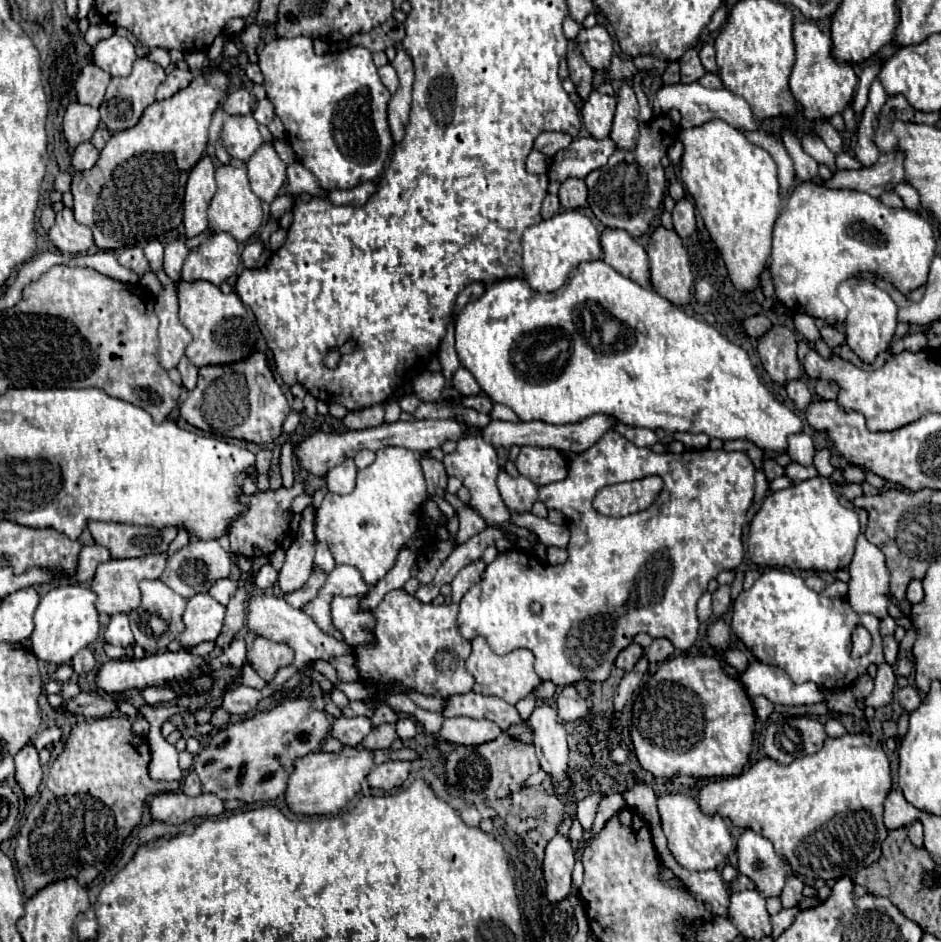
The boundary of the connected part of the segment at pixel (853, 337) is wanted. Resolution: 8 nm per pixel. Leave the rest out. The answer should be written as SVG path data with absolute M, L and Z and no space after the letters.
M850 279L840 285L838 289L840 299L848 307L848 317L846 317L846 343L848 347L866 363L872 365L880 353L884 353L894 337L896 331L896 303L890 299L886 291L876 287L868 279Z

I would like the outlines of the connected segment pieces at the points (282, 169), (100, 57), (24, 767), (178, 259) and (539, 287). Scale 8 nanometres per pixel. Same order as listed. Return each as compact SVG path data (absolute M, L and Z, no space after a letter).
M264 141L262 147L248 159L248 181L252 191L266 203L272 203L280 187L286 181L286 165L274 151L270 141Z
M112 35L94 45L92 59L100 69L108 71L114 77L128 77L132 63L136 61L136 51L126 37Z
M28 743L20 753L16 755L16 781L22 787L24 795L30 797L38 791L38 785L42 781L42 763L38 757L38 751L32 743Z
M204 231L202 235L194 237L194 239L188 239L188 241L174 241L174 243L168 243L166 245L166 251L164 251L164 271L172 277L172 279L180 279L180 271L182 271L182 263L186 259L186 255L198 247L204 239L210 237L210 231Z
M562 211L550 219L544 219L528 227L522 237L522 249L524 249L522 253L524 279L538 293L558 291L564 285L572 267L576 267L582 261L600 259L604 255L600 245L600 233L596 231L594 223L578 211Z

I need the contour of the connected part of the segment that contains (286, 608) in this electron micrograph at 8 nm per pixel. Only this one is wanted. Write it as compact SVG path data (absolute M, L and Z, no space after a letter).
M252 595L252 599L248 601L248 629L256 635L262 635L270 641L276 641L276 643L286 643L294 649L295 659L294 663L288 667L282 668L276 673L276 677L262 689L263 697L270 696L276 689L281 687L286 681L296 674L296 671L302 666L302 663L306 661L318 661L318 659L324 659L324 661L330 661L336 671L338 671L338 677L340 681L356 681L358 679L358 669L356 669L356 659L352 655L352 649L346 645L346 643L340 643L336 641L334 637L322 633L316 623L300 609L294 609L290 607L284 599L280 597L274 597L274 595Z

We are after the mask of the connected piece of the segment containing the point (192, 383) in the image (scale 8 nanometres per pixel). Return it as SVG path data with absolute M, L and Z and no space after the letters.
M182 357L180 363L178 363L178 371L182 375L182 383L188 391L192 391L196 387L196 381L198 381L198 367L190 363L188 357Z

